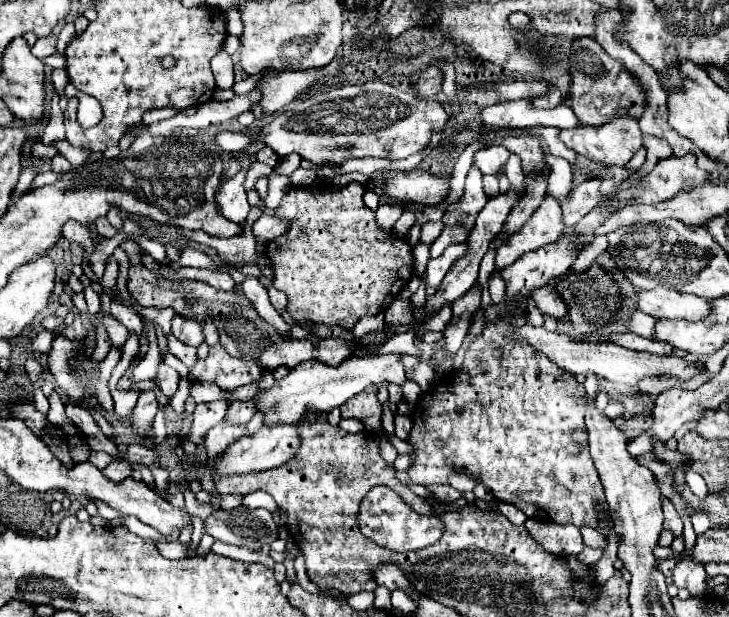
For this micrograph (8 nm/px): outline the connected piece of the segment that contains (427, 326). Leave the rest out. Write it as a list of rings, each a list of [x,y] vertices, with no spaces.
[[[447,303],[446,305],[444,305],[444,307],[442,307],[440,311],[438,311],[438,313],[432,315],[432,317],[430,317],[430,319],[426,323],[420,324],[418,334],[419,338],[423,338],[425,330],[442,332],[451,320],[451,307],[452,304]]]

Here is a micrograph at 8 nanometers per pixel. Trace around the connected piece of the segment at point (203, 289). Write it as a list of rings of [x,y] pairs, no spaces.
[[[124,239],[120,247],[126,251],[130,259],[130,273],[128,273],[128,291],[138,301],[140,307],[172,307],[178,315],[184,315],[186,319],[206,323],[206,319],[218,321],[216,329],[220,333],[220,345],[234,357],[256,357],[266,347],[266,321],[256,313],[254,305],[248,301],[246,295],[238,295],[236,291],[220,291],[214,289],[208,283],[192,281],[192,279],[166,279],[160,271],[146,269],[140,261],[142,247],[132,241]]]

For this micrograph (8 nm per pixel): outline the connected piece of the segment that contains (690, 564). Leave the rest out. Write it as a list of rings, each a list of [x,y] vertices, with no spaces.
[[[678,557],[678,565],[672,571],[672,581],[676,587],[686,587],[690,591],[690,597],[706,595],[706,571],[702,563]]]

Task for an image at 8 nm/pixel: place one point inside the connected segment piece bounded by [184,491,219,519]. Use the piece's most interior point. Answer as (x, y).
(193, 507)

